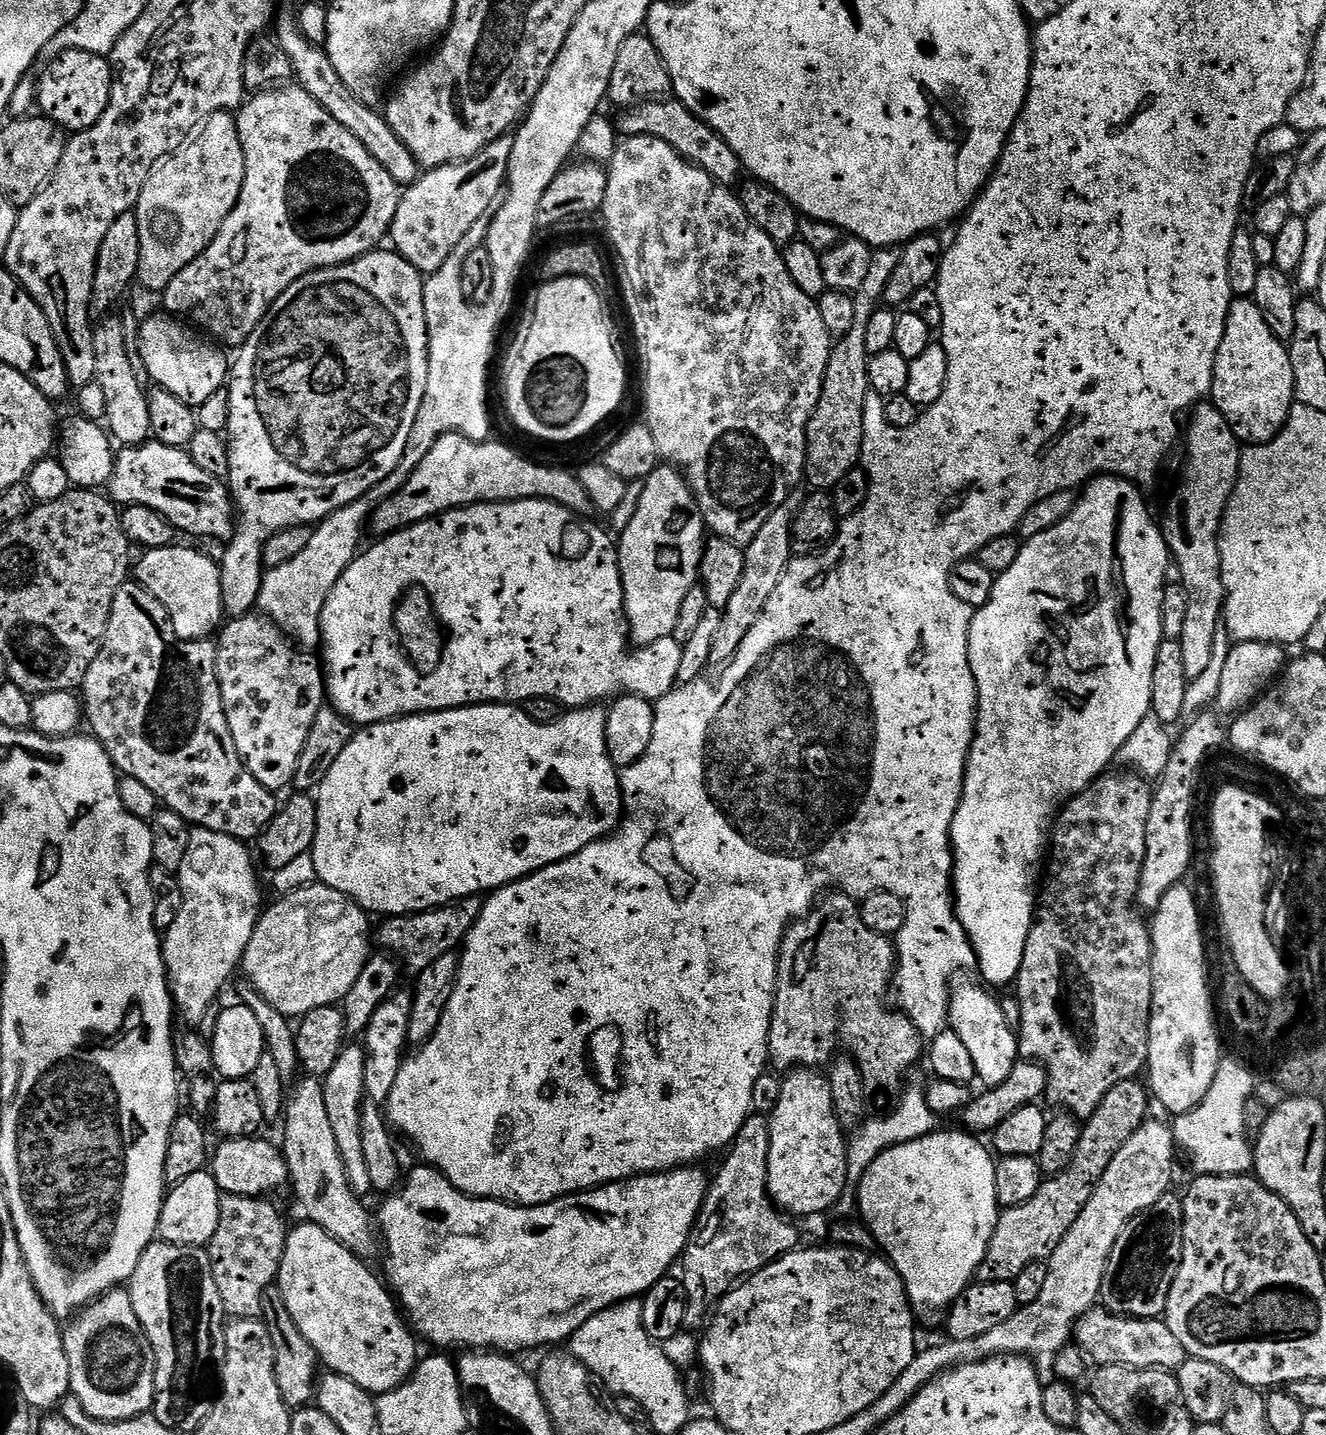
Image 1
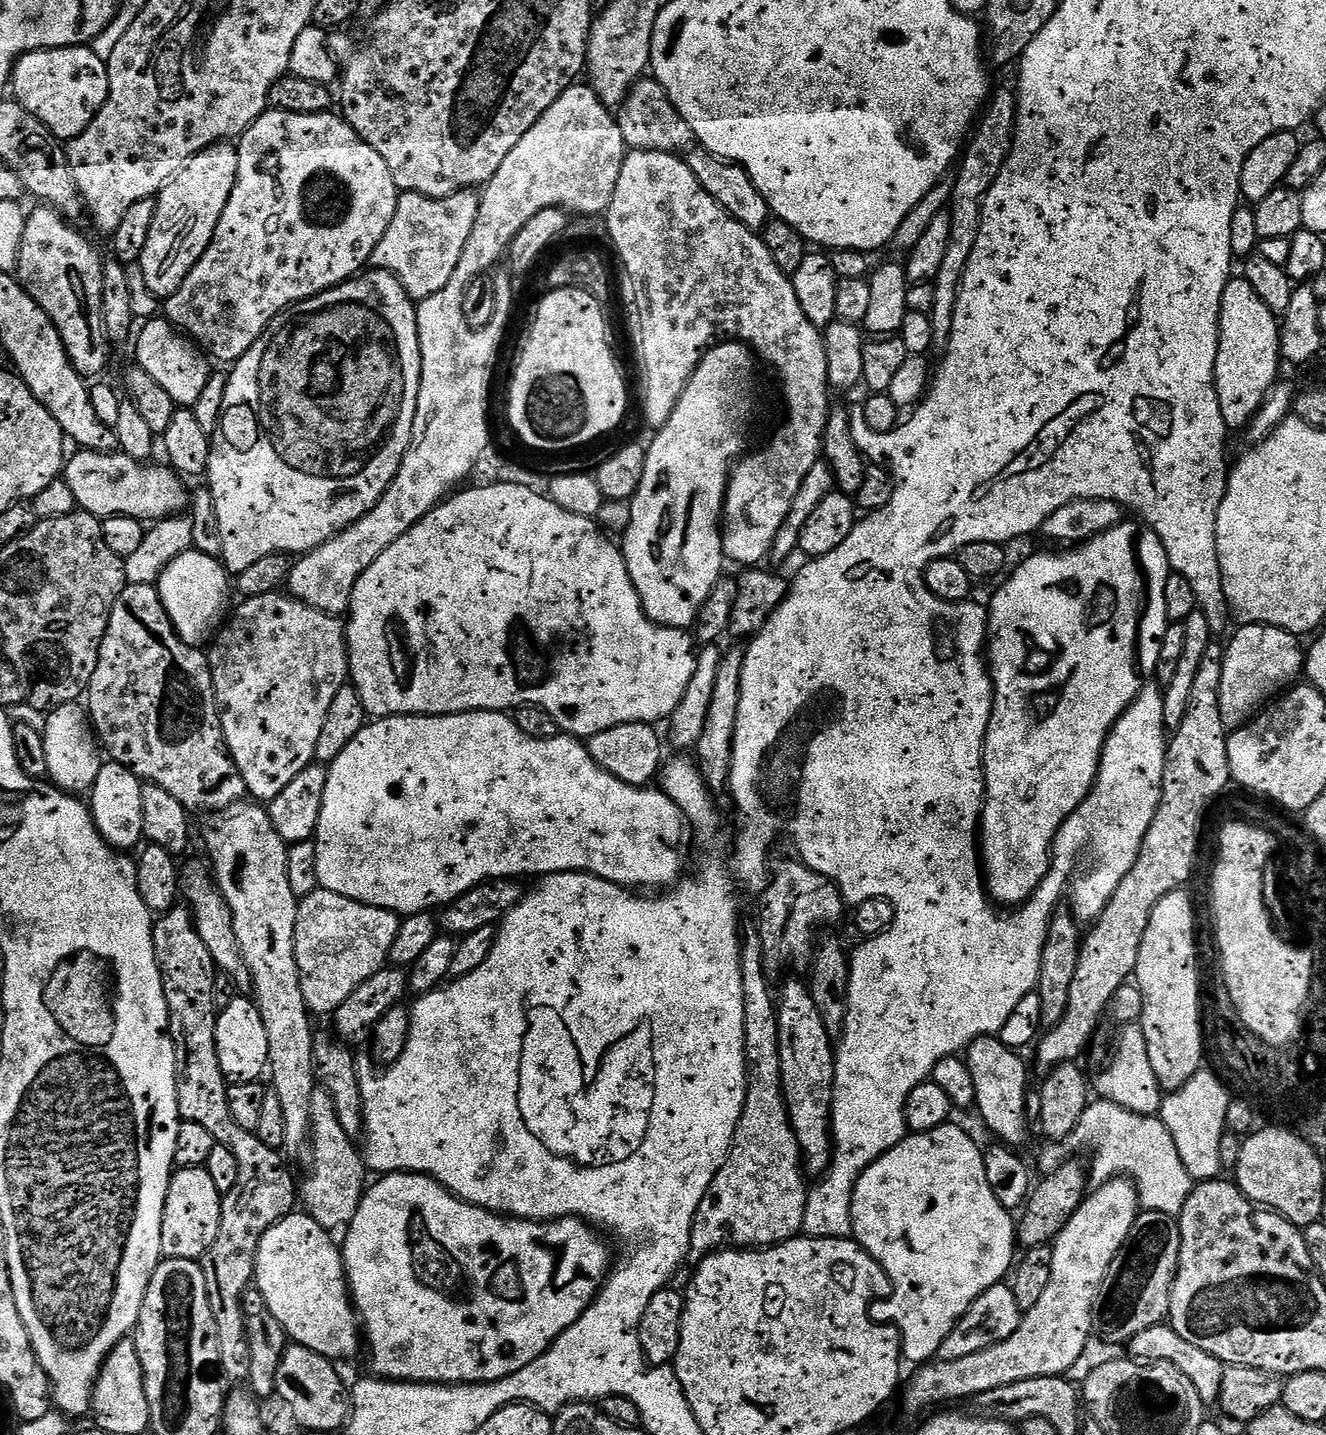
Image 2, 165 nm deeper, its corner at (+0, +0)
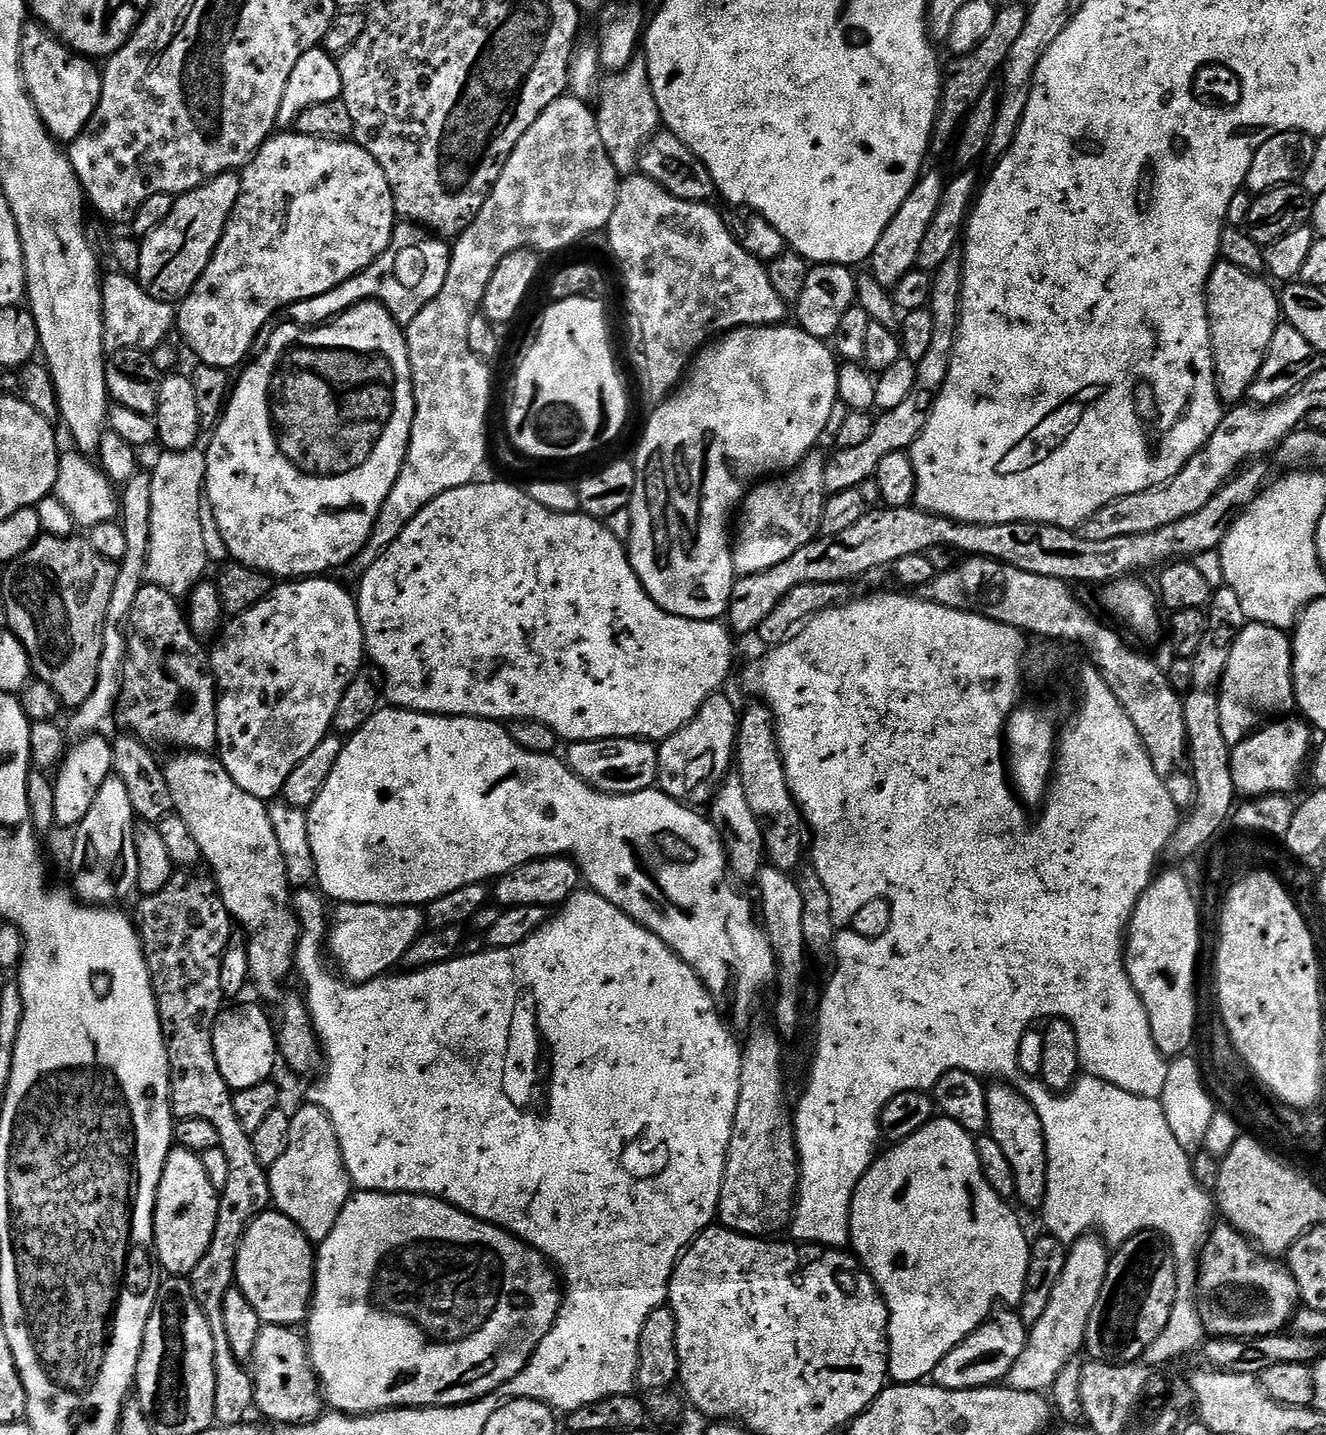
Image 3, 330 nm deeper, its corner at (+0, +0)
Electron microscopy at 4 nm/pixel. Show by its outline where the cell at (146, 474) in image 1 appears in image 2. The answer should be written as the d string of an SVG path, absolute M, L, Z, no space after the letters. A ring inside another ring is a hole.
M76 450L73 456L71 453L67 457L62 478L74 493L77 509L81 512L89 512L101 518L129 516L145 522L159 522L170 516L181 515L189 507L190 492L184 489L185 481L171 467L159 468L154 463L146 466L145 461L135 460L120 450Z

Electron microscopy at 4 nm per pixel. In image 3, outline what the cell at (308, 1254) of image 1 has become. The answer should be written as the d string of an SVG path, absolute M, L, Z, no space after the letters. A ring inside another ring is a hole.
M269 1210L259 1216L246 1230L246 1234L242 1238L242 1246L238 1250L238 1262L236 1263L236 1283L235 1287L242 1290L242 1294L246 1294L246 1298L250 1298L250 1306L254 1306L254 1310L258 1310L258 1318L264 1324L283 1324L285 1326L300 1326L307 1321L308 1310L312 1302L312 1290L314 1287L314 1273L316 1270L316 1252L314 1251L313 1241L306 1238L306 1234L302 1234L302 1230L298 1230L298 1226L294 1226L294 1222L290 1222L290 1218L286 1218L281 1212Z

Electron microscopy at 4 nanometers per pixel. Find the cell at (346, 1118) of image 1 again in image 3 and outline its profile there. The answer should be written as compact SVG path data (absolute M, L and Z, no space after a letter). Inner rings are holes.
M304 1102L297 1112L291 1113L291 1117L286 1154L268 1169L272 1204L275 1211L290 1218L308 1240L319 1242L334 1230L334 1222L338 1222L342 1206L346 1206L352 1197L354 1185L342 1158L342 1146L338 1146L338 1134L334 1134L334 1122L330 1122L326 1110Z

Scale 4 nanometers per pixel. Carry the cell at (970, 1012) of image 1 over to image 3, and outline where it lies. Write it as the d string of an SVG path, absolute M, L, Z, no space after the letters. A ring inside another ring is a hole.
M996 1082L988 1088L987 1135L992 1136L994 1142L998 1142L999 1148L1006 1153L1006 1158L1014 1169L1015 1199L1021 1200L1028 1208L1043 1209L1048 1173L1046 1120L1041 1112L1030 1106L1028 1099L1011 1083Z

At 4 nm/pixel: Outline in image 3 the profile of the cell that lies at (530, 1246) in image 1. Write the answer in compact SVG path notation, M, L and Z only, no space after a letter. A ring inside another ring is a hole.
M353 1191L352 1197L342 1206L334 1230L325 1240L319 1241L316 1252L316 1270L312 1302L306 1321L308 1361L316 1371L320 1391L329 1409L346 1412L350 1416L365 1416L368 1412L385 1412L387 1408L449 1408L471 1404L492 1392L497 1392L510 1378L514 1378L528 1365L542 1338L550 1334L560 1316L562 1281L557 1269L545 1260L535 1248L513 1236L506 1228L488 1224L469 1212L455 1208L435 1196L415 1196L409 1192Z

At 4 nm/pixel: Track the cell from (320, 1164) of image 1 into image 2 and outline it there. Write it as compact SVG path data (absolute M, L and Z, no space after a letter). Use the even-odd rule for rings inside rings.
M256 802L237 806L224 815L209 815L207 820L208 825L204 828L204 844L208 847L206 856L214 869L220 893L224 895L232 911L234 934L238 934L238 944L242 946L244 961L252 975L251 995L255 999L256 1009L262 1014L262 1026L266 1026L270 1076L272 1072L270 1088L278 1094L278 1102L282 1105L282 1115L286 1121L284 1148L288 1150L300 1148L303 1144L305 1147L309 1143L312 1131L310 1104L318 1081L314 1062L313 1017L302 994L300 967L296 961L296 923L300 905L297 892L290 890L290 878L286 874L289 845L284 843L278 830L274 830L267 807Z

